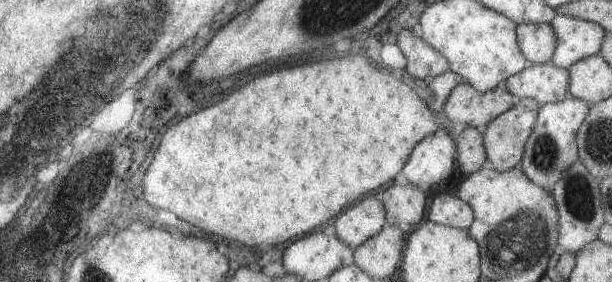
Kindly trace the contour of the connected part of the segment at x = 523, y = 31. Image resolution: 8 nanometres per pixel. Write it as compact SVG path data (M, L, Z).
M520 23L515 33L519 51L529 64L551 61L556 35L549 23Z

